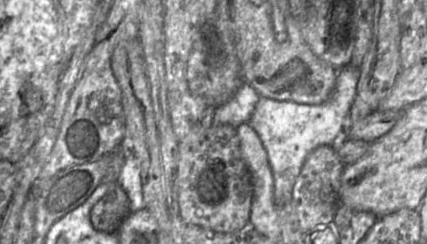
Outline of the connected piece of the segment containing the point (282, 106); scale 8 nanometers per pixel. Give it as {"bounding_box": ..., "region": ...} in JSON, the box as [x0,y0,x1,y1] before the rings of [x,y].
{"bounding_box":[248,65,359,200],"region":[[[347,65],[339,69],[330,98],[319,105],[259,98],[248,124],[255,130],[266,150],[274,177],[274,193],[278,200],[289,200],[304,161],[312,150],[321,145],[334,149],[338,146],[348,124],[359,77],[359,68]]]}

